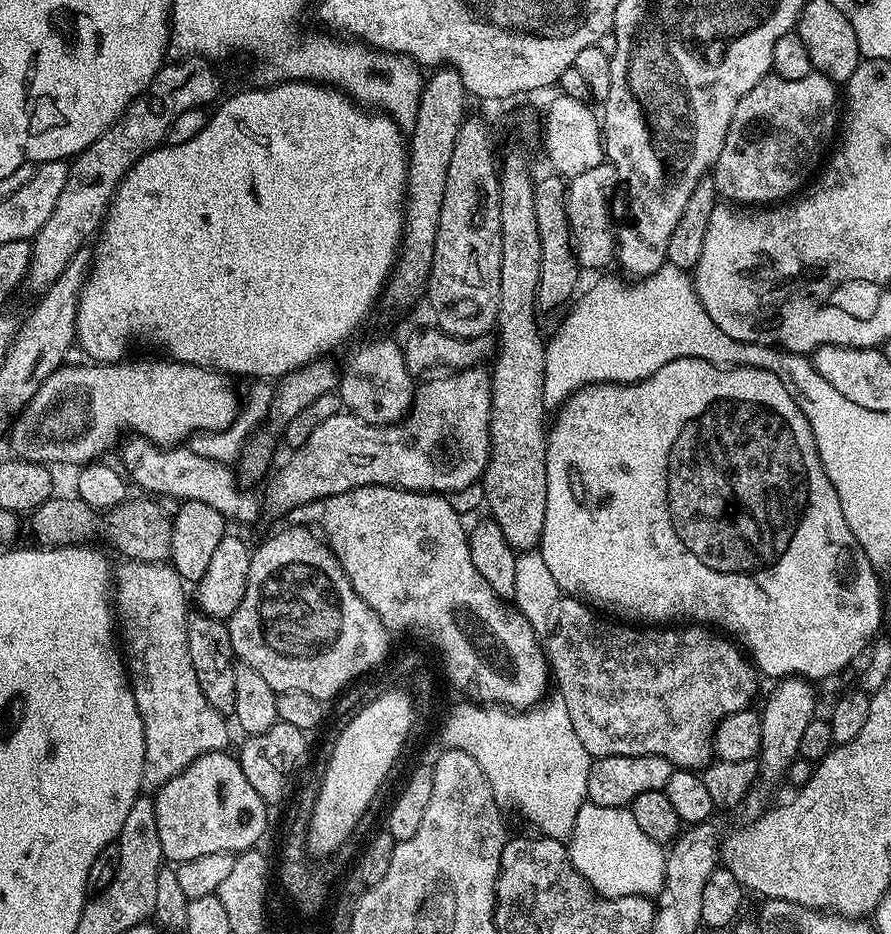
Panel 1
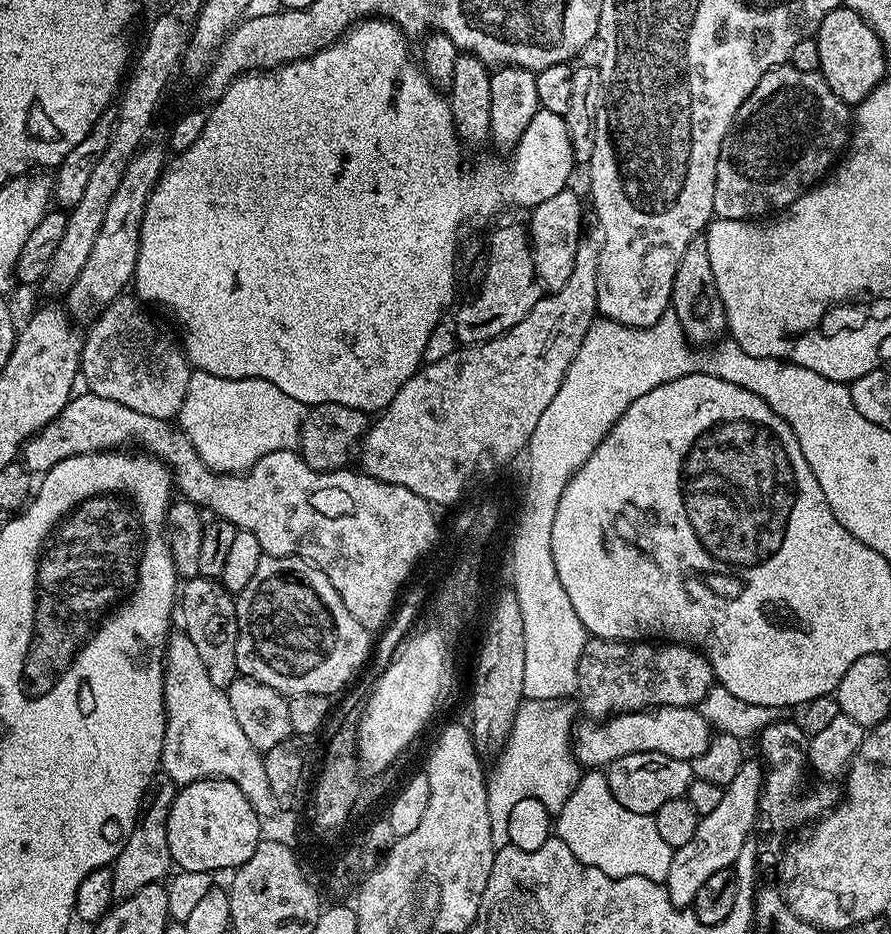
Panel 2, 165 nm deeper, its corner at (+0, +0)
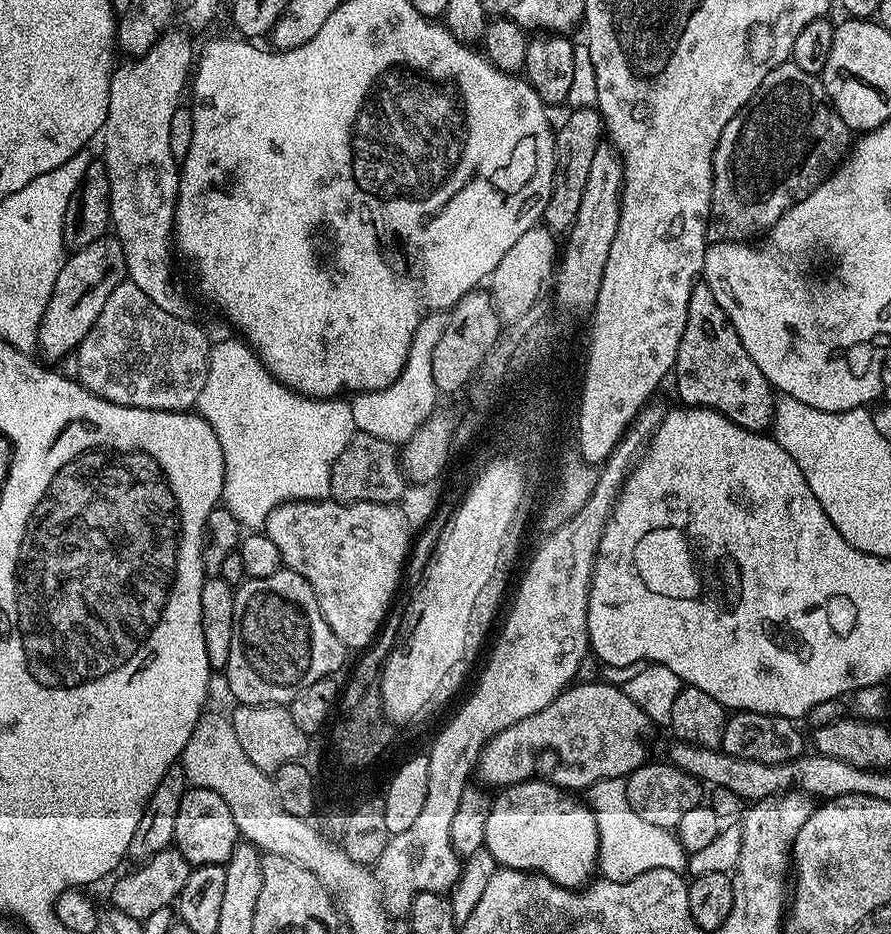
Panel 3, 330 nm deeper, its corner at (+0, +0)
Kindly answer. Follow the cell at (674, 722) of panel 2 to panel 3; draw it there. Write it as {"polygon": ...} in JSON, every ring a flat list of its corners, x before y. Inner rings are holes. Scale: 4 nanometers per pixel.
{"polygon":[[581,682,573,683,560,692,558,698,554,700,549,706,544,708,535,709,532,714,524,717,519,717,514,723,506,728,506,730,500,731,498,734,494,735,484,744,480,751,480,755,477,757,477,767,476,774,477,777,480,776,481,783,485,785,488,784,496,784,495,787,507,787,509,784,517,784,520,781,531,779,537,772,535,772,536,768,538,768,541,772,539,772,545,779,548,780,549,783,556,785,557,788,563,788,568,792,580,792,587,790,594,782,598,782,600,780,605,780,606,778,616,778,616,777,627,777,630,773,633,772,634,769,638,769,646,762,646,756,644,756,644,746,641,742,642,734,645,732,646,728,650,726,650,721,643,712,637,706,636,703,633,703,628,696,624,694,624,692,617,686,610,682]]}

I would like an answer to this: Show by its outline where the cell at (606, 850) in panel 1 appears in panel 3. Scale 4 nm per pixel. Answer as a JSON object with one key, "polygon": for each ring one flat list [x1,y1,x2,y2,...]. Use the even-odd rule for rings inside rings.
{"polygon":[[625,777,606,778,594,782,586,790,586,803,598,826,598,872,610,882,630,882,650,870,672,870,683,873,688,867,689,853,676,841,675,831,645,822,626,798]]}

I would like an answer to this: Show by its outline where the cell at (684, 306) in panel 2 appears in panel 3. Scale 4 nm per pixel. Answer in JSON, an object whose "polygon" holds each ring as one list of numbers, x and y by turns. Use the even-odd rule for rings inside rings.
{"polygon":[[703,282,694,285,686,306,686,330,682,330,682,342,678,342,674,380,675,376,681,405,712,408,748,432,771,429,774,389,762,370,754,366,750,354,746,354,746,346,742,346,734,326,726,318,726,310,718,306,714,290]]}

